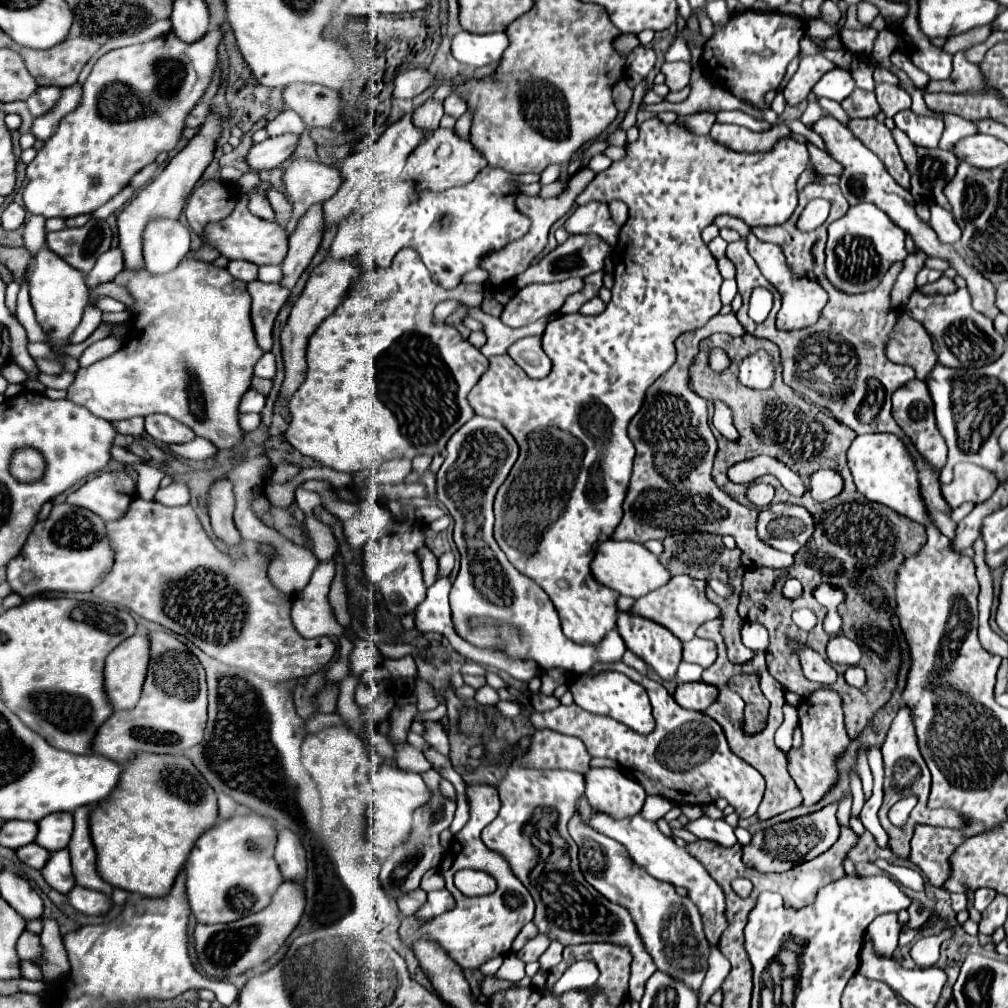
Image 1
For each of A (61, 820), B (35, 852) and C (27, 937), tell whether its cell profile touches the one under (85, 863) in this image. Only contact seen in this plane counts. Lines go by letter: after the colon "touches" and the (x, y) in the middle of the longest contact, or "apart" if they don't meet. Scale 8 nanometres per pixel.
A: touches (72, 830)
B: apart
C: apart

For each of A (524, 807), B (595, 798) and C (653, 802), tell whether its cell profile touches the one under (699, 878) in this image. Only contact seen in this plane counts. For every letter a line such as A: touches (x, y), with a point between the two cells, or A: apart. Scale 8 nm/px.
A: touches (577, 802)
B: touches (605, 812)
C: touches (646, 819)

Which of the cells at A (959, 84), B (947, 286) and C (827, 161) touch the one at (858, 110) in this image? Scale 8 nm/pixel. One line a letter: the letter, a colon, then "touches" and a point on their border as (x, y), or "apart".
A: apart
B: apart
C: apart

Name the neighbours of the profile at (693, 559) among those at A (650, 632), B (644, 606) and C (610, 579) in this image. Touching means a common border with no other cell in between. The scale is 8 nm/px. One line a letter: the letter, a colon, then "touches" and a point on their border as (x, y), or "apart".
A: apart
B: touches (691, 577)
C: touches (665, 567)

